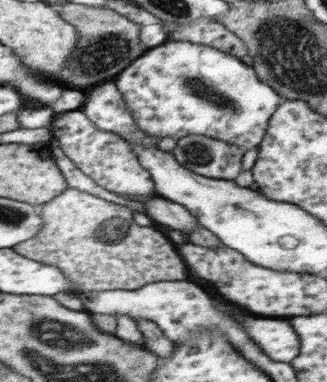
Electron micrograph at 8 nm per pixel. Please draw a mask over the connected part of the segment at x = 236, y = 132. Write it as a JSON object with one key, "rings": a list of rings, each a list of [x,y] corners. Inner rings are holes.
{"rings":[[[165,41],[147,48],[125,68],[125,73],[112,81],[123,95],[125,107],[131,113],[137,129],[158,139],[171,137],[177,141],[188,135],[203,135],[226,145],[240,147],[243,153],[255,150],[264,140],[268,121],[277,109],[275,90],[261,83],[254,69],[241,62],[238,57],[223,53],[211,46],[188,41]]]}

